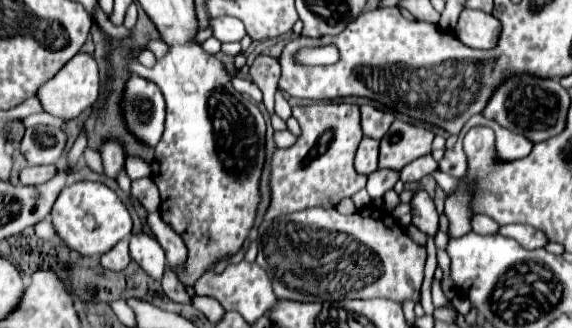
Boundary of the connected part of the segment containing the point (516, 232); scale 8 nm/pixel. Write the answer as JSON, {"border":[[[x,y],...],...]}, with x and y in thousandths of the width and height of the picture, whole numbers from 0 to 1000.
{"border":[[[911,683],[876,689],[872,713],[904,732],[904,738],[907,738],[914,756],[921,756],[921,762],[949,756],[949,750],[956,750],[956,738],[960,738],[960,726],[956,726],[946,701],[935,701],[932,689],[911,689]]]}

